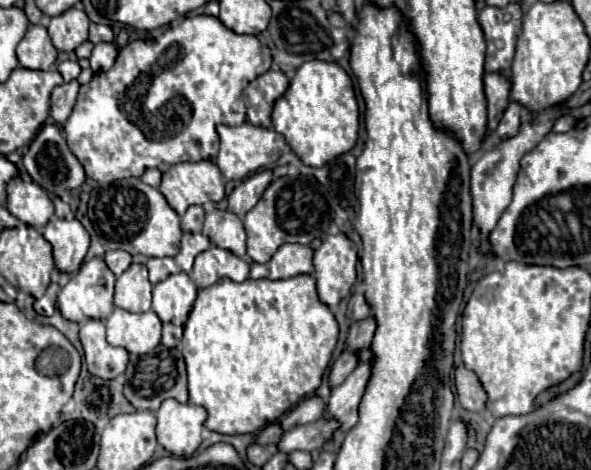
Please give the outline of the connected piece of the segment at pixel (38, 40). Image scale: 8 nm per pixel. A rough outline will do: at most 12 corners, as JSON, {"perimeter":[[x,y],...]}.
{"perimeter":[[31,25],[17,45],[25,69],[47,71],[57,59],[45,27]]}

